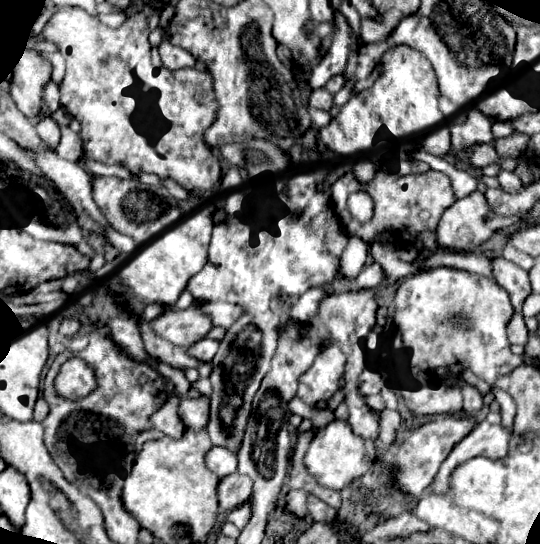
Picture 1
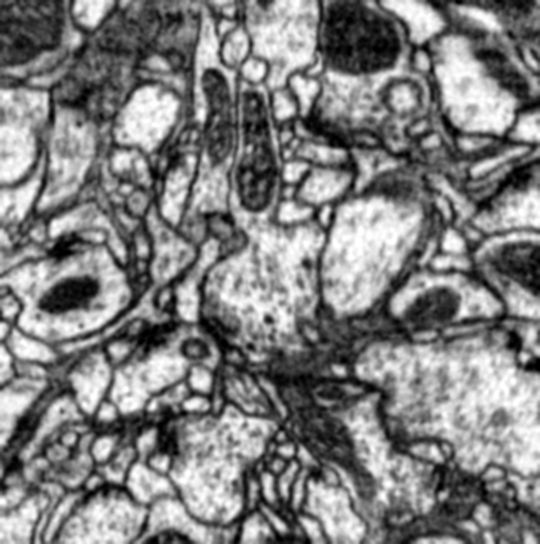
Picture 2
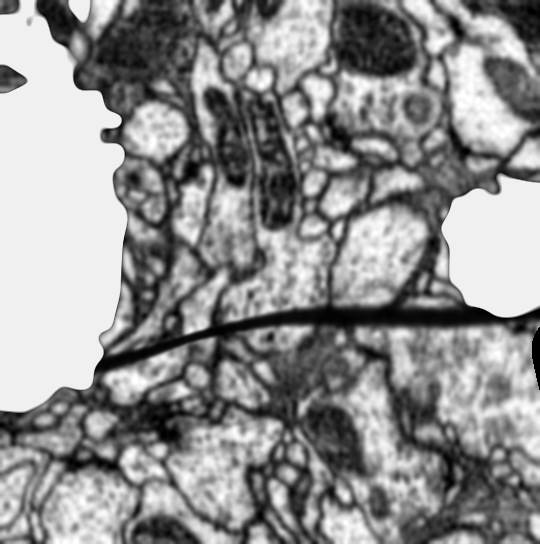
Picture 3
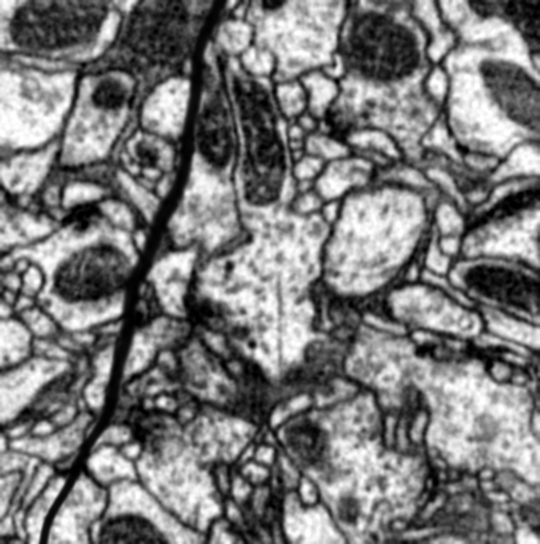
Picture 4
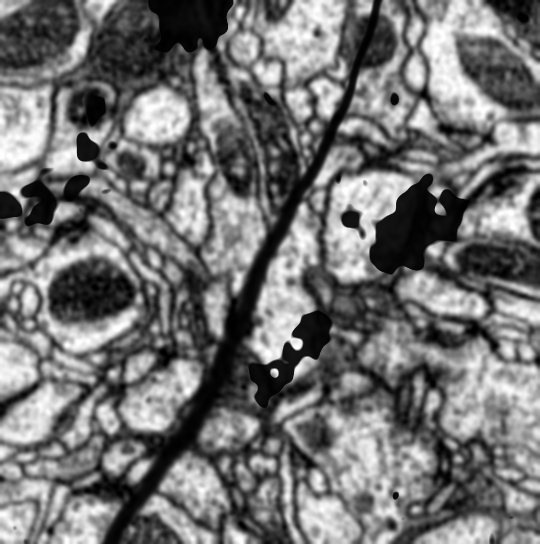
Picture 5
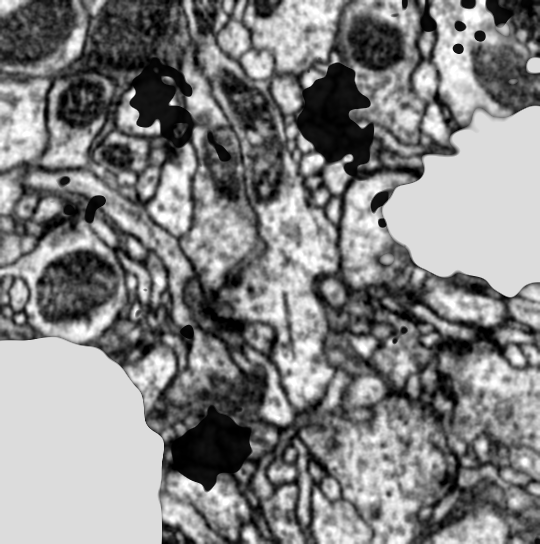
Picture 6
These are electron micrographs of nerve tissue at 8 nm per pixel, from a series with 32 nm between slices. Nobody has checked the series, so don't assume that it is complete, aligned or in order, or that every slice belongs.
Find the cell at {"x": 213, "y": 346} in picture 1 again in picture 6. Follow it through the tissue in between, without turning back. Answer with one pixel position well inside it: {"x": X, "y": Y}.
{"x": 312, "y": 164}

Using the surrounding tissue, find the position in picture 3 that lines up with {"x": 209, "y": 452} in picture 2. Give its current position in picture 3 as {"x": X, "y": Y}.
{"x": 210, "y": 450}

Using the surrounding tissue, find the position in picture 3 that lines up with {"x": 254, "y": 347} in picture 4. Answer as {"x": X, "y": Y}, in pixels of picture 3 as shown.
{"x": 272, "y": 340}

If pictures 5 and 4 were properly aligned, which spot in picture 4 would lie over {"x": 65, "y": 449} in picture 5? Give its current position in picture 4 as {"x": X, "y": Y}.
{"x": 50, "y": 427}

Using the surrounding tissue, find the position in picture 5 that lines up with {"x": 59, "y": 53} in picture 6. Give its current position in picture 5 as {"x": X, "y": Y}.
{"x": 63, "y": 55}

